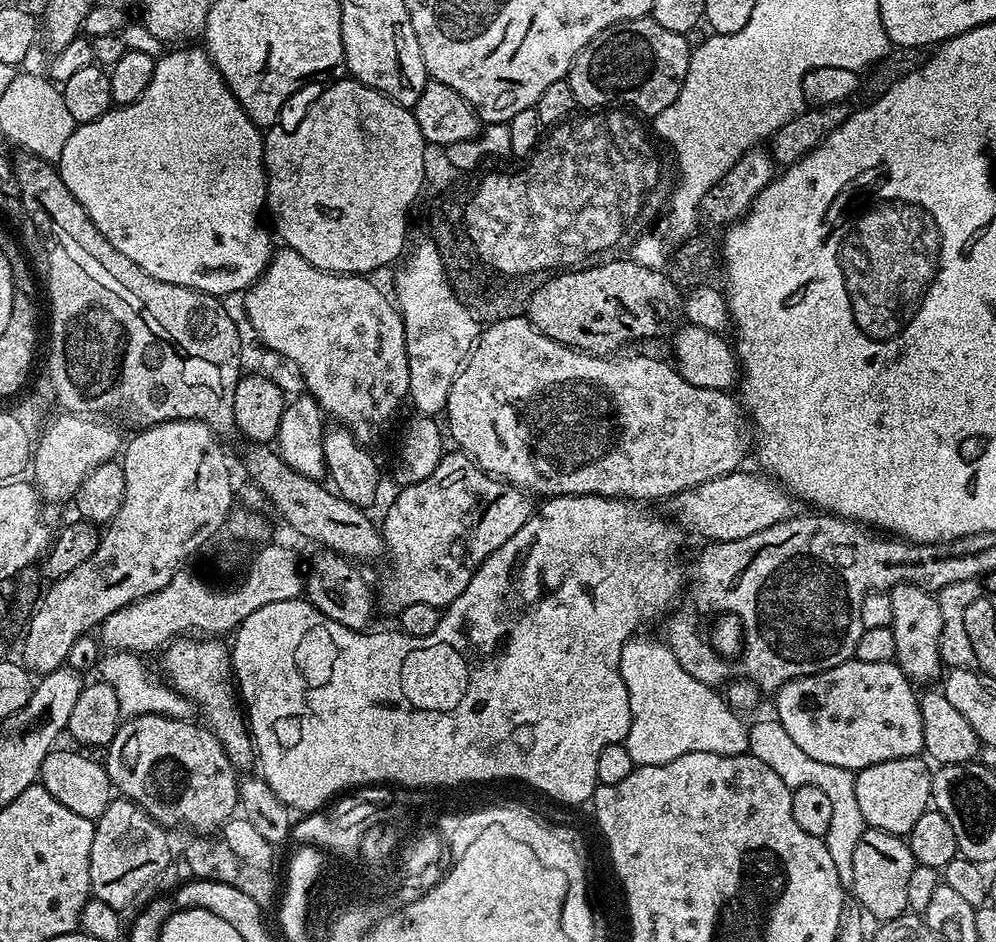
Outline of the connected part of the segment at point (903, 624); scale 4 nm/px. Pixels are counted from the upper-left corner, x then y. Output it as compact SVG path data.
M899 584L890 592L894 602L894 618L891 630L894 634L895 663L908 675L916 686L928 686L931 680L939 681L942 676L940 659L940 635L942 634L942 614L939 599L926 588L913 584Z

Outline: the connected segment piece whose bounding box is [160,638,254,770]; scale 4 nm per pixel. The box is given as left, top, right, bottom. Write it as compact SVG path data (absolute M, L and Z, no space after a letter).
M177 638L163 649L160 664L164 667L163 679L195 705L203 727L215 734L230 763L244 770L251 760L253 763L254 745L232 675L232 653L224 643L220 638Z

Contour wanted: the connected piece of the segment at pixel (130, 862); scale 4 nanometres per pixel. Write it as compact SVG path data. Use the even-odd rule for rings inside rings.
M112 798L106 810L95 821L94 842L90 846L90 886L92 896L110 908L124 910L131 905L135 896L153 873L160 872L165 864L172 864L172 848L168 845L169 833L140 809L132 800Z

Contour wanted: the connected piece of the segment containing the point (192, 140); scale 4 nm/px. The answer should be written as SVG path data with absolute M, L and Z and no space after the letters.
M180 46L175 50L168 50L168 53L166 53L164 57L161 55L159 59L157 59L156 65L154 66L154 74L150 78L150 86L146 86L146 90L142 94L142 98L138 98L138 102L113 107L106 114L102 114L102 118L98 118L94 122L86 122L85 124L76 125L76 129L70 134L70 138L66 138L66 146L62 146L62 154L58 161L58 171L62 178L62 182L66 186L66 190L70 190L70 194L74 194L74 198L82 206L82 210L86 210L86 214L92 219L94 226L98 226L98 230L102 235L106 237L106 239L110 241L118 251L122 254L126 254L126 258L130 258L130 262L134 262L142 270L146 270L146 274L150 274L162 282L170 282L171 284L177 284L178 286L186 286L187 288L193 288L199 292L208 292L211 296L217 298L225 298L224 296L230 295L231 292L237 292L237 294L240 294L251 288L255 280L264 273L264 269L267 268L268 261L274 251L274 245L268 241L269 229L267 227L264 229L263 226L260 225L260 212L262 216L262 213L266 208L266 197L268 194L266 173L264 171L264 136L262 135L261 129L258 125L256 125L248 116L247 112L244 111L244 107L236 101L234 94L228 88L228 84L222 78L222 74L214 67L212 59L210 59L203 47L188 47L192 46Z

